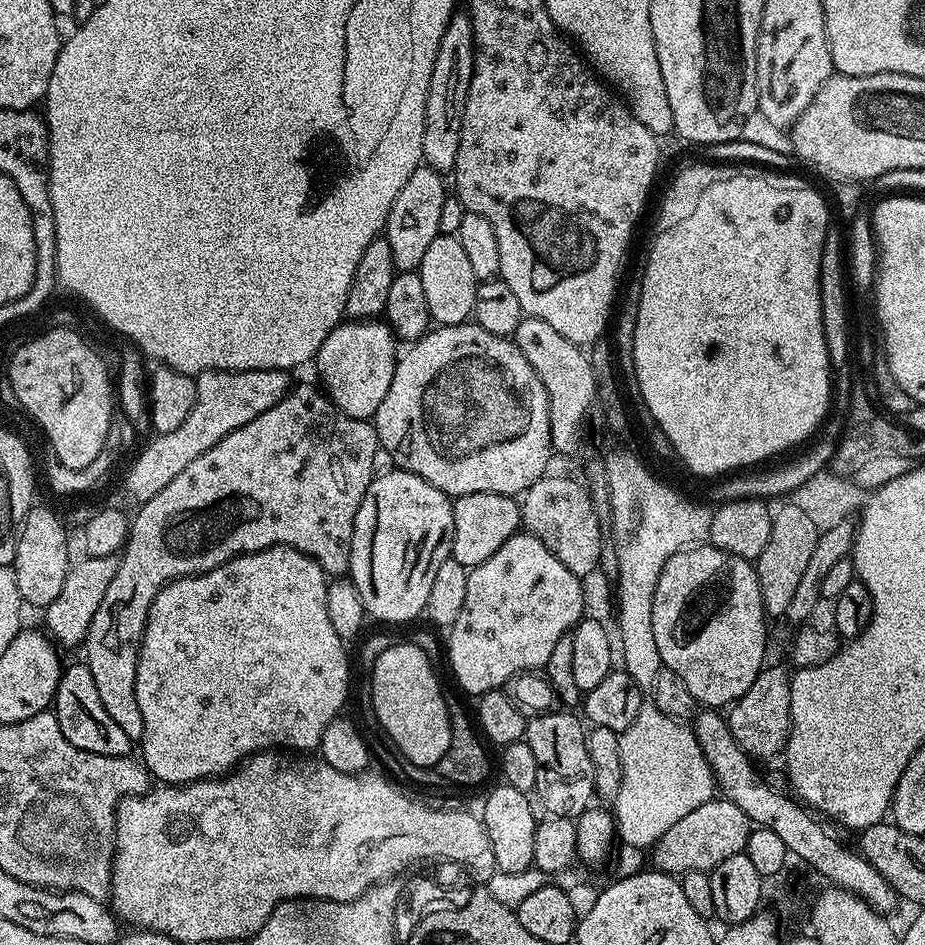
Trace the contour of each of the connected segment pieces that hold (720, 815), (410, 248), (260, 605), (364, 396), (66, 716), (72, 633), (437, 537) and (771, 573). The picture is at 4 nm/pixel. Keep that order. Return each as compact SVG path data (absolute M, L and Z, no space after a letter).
M723 798L707 800L698 810L690 810L686 818L678 818L662 838L652 845L653 869L669 874L683 874L686 872L711 873L718 862L726 862L726 858L734 858L734 854L744 851L748 841L750 821L734 802Z
M422 166L414 170L410 178L406 178L406 186L402 186L398 198L394 198L394 206L388 215L386 235L397 272L417 271L430 242L434 242L434 238L440 235L438 221L442 215L442 202L446 199L444 180L445 177L441 173Z
M275 544L273 548L236 556L209 572L197 576L184 576L181 580L171 580L164 585L148 611L136 671L136 697L138 710L142 710L144 727L142 763L155 779L156 776L160 779L157 781L168 786L193 784L196 780L225 775L237 764L258 752L295 750L304 754L307 753L307 748L319 749L326 726L330 726L330 722L341 715L340 707L348 696L348 652L344 649L347 647L345 641L338 638L334 626L330 626L330 614L326 614L329 583L324 568L314 557L286 544Z
M383 319L352 320L340 323L337 328L330 330L330 334L326 334L326 342L322 342L322 346L316 351L314 367L320 371L319 383L335 408L342 410L342 414L346 414L348 418L371 421L378 406L382 406L382 398L386 398L386 393L390 391L390 382L394 382L397 359L396 335Z
M87 663L72 664L69 668L67 665L61 671L54 711L58 726L62 726L62 734L66 734L66 742L70 742L78 750L103 756L126 756L133 751L133 740L126 738L126 733L116 725L114 718L110 718L106 706L102 706L98 686L94 686L94 674L90 674Z
M119 555L93 556L83 559L77 564L75 561L69 567L66 582L62 582L62 594L58 594L58 598L54 598L54 602L50 602L42 612L45 624L43 627L46 629L47 635L61 649L72 648L75 644L76 647L83 645L90 622L94 618L94 613L98 611L98 605L102 602L102 594L106 594L106 589L109 588L110 581L114 579L114 574L118 574Z
M391 470L385 476L377 475L371 486L366 490L366 498L362 498L362 506L358 506L358 514L354 518L354 534L352 535L352 549L350 550L350 562L348 572L350 579L358 590L358 594L364 603L364 611L369 617L376 620L385 620L388 624L404 624L412 620L416 615L423 613L426 609L426 598L430 598L430 586L434 583L434 573L442 562L449 559L452 551L452 531L454 530L454 514L452 513L452 500L442 490L430 486L420 476L415 476L403 470Z
M791 502L778 507L772 513L770 526L770 542L766 542L766 550L755 560L754 567L758 574L758 586L762 590L764 611L769 617L783 617L794 599L794 589L806 571L806 565L814 555L814 546L818 542L821 531L816 529L805 511Z

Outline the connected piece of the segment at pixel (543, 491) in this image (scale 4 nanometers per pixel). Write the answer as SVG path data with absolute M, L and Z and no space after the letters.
M545 474L541 476L538 482L534 482L523 493L522 503L520 504L520 518L523 531L530 536L536 536L549 550L576 576L587 578L588 575L595 573L599 569L599 554L602 539L599 532L598 518L595 516L595 508L591 504L591 498L588 496L587 487L578 479L571 480L568 476L552 476Z

